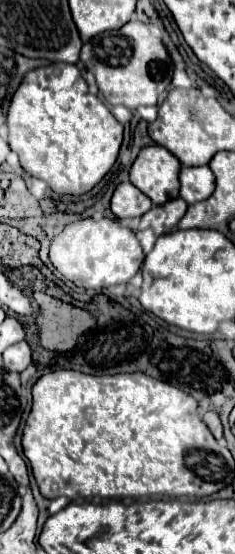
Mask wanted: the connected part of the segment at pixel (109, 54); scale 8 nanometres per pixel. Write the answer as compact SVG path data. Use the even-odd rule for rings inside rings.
M129 21L117 31L105 31L89 39L81 49L81 63L95 75L97 87L109 105L125 105L127 109L157 105L159 95L171 85L173 67L167 49L141 21Z

